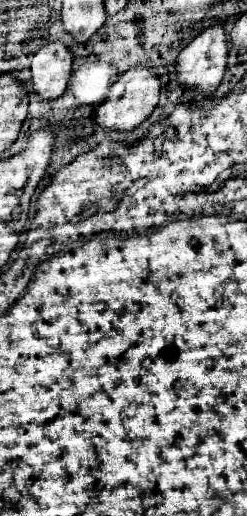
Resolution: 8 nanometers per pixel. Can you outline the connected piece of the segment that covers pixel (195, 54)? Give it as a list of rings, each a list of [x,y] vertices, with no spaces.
[[[224,25],[208,27],[178,53],[178,57],[174,61],[176,73],[178,73],[178,83],[186,89],[196,89],[196,91],[204,93],[206,97],[212,97],[216,87],[222,81],[222,75],[226,69],[226,59],[228,59],[228,43],[226,43]]]

